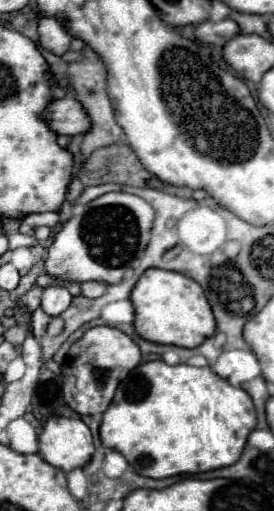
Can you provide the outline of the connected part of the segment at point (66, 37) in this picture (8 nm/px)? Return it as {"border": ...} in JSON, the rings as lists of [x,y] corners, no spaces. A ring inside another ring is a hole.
{"border":[[[51,17],[39,19],[39,39],[41,39],[41,47],[53,51],[55,55],[63,55],[71,43],[71,35],[65,31],[63,23]]]}

